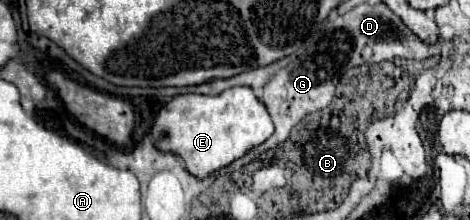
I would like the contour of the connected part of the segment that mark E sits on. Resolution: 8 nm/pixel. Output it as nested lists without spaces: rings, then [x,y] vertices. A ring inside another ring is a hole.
[[[232,87],[222,95],[178,95],[166,103],[150,129],[154,147],[162,153],[174,153],[184,159],[188,173],[204,179],[244,157],[252,147],[264,143],[274,133],[266,107],[256,99],[250,87]]]

